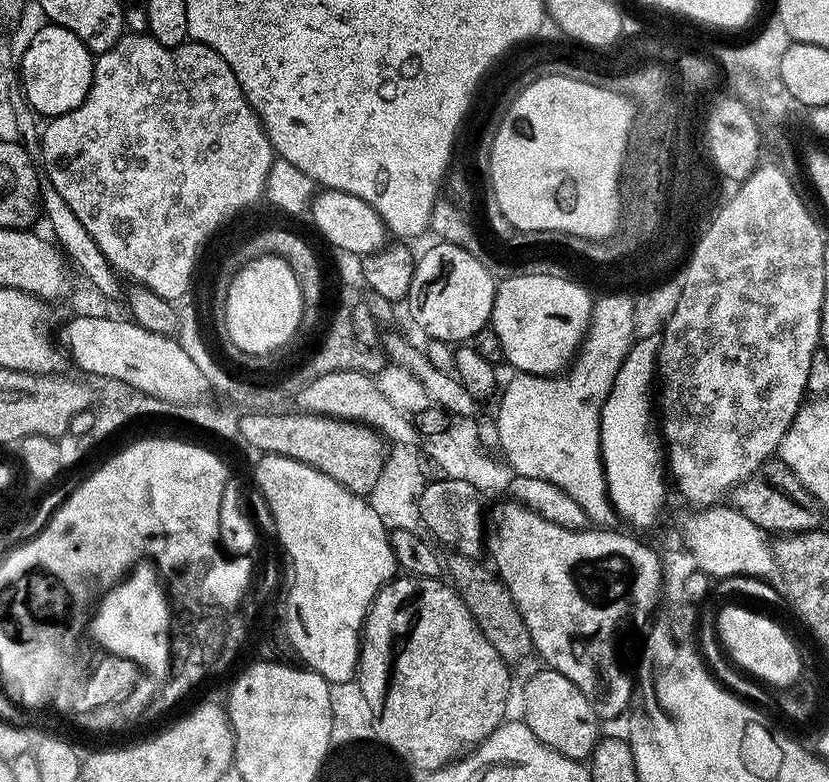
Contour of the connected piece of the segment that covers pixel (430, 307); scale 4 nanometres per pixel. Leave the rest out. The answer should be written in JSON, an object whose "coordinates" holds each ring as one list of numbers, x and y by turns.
{"coordinates":[[441,242,433,245,433,248,426,249,422,254,419,253,414,278,410,282,410,290,406,297,408,312,412,315,413,322,425,332,425,337,449,342,471,341,473,336,491,321,498,280,482,266,478,257,470,255,466,250]]}

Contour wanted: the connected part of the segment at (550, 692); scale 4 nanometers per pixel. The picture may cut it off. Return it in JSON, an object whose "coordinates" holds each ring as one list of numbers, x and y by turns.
{"coordinates":[[547,666,541,669,524,684,522,719,543,744,550,746,550,750,571,760,587,761,602,736,602,724,596,711,590,706,586,694,582,694,582,690,578,690,578,686,574,686,566,674,558,674]]}

